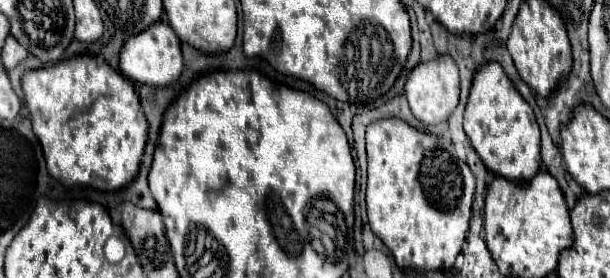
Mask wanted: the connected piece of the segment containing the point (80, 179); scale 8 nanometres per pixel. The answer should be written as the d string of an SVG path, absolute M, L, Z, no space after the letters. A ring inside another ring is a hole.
M77 55L51 67L27 69L21 75L21 89L33 123L33 133L43 147L47 171L65 187L83 183L101 191L115 191L137 177L147 143L147 119L141 111L133 83L115 71L103 57Z

